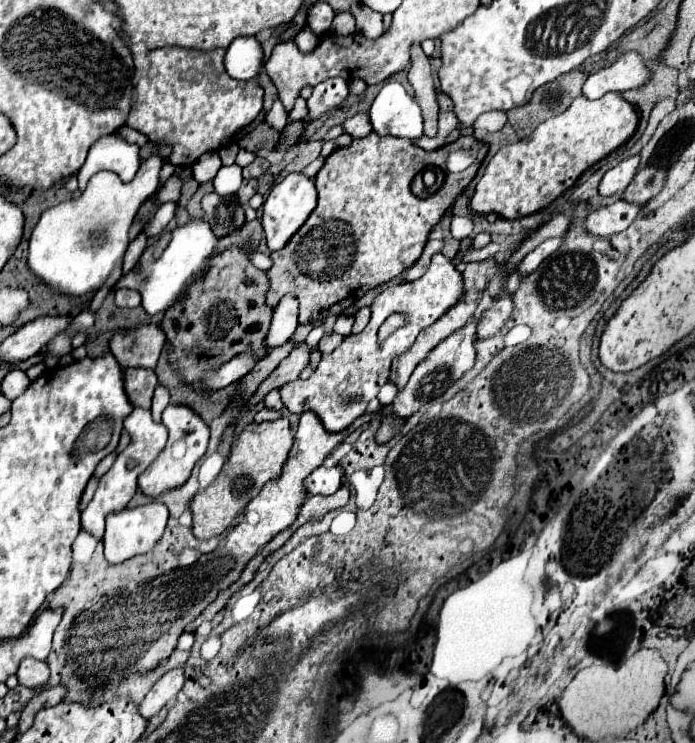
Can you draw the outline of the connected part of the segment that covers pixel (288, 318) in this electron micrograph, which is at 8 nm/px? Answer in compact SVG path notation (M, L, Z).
M285 296L273 310L271 326L269 326L269 332L265 338L267 346L273 350L273 348L285 344L297 326L299 326L297 300L293 296Z

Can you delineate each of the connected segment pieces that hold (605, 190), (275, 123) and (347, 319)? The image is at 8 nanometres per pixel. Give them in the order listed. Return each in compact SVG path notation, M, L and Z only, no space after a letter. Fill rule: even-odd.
M631 156L623 162L619 162L615 168L611 168L603 180L599 182L599 194L603 196L615 196L619 198L625 188L629 186L629 182L635 178L635 172L637 172L637 166L639 166L639 156Z
M279 100L273 102L273 108L267 112L265 122L267 122L273 130L277 130L277 132L281 132L281 130L287 126L287 110L281 106Z
M339 316L337 322L335 322L333 332L341 334L341 336L349 336L351 328L353 328L353 316Z

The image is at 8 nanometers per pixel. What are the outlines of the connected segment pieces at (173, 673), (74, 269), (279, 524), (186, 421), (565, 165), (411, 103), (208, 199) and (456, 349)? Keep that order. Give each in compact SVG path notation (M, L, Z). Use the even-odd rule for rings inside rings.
M175 668L169 670L167 674L163 674L155 686L147 692L147 696L143 698L143 702L139 704L139 714L143 718L153 718L159 714L159 710L165 706L165 702L173 696L177 696L177 692L183 686L183 668Z
M149 156L141 162L137 176L129 184L107 170L97 172L81 196L43 210L29 238L29 270L49 288L69 298L97 292L111 278L115 264L127 250L129 228L141 202L157 192L161 164L161 156Z
M313 412L301 414L295 444L281 476L263 486L263 490L247 504L241 522L227 534L227 540L217 550L207 554L207 562L197 560L191 568L171 570L135 590L123 590L115 598L105 596L97 606L85 610L75 620L63 644L69 654L67 664L73 668L73 676L83 678L89 688L103 690L109 684L117 684L127 674L147 674L167 660L183 628L195 620L209 602L213 602L219 590L227 588L241 576L245 564L263 548L263 544L293 524L299 508L307 500L305 478L321 466L333 448L361 426L361 422L363 420L357 420L341 434L329 434Z
M167 406L163 410L163 424L169 430L167 446L163 448L159 458L139 476L139 490L149 498L157 498L185 484L197 460L205 454L207 442L209 442L209 426L187 406Z
M609 92L599 100L579 96L565 112L539 124L525 140L503 146L479 178L471 198L471 210L477 214L495 212L501 218L517 220L549 206L587 168L625 144L635 132L637 112L621 96L621 92Z
M387 82L381 88L373 100L369 116L373 130L377 130L379 136L397 136L409 140L423 136L421 108L399 82Z
M212 192L203 196L203 210L213 226L213 232L223 238L227 234L233 234L245 224L243 208L237 200L237 196L225 196L222 198Z
M471 320L467 326L459 328L457 332L453 332L449 338L445 338L445 342L441 342L441 346L433 348L433 354L429 354L429 358L425 362L421 362L407 386L401 390L401 394L397 394L397 398L393 400L393 412L401 418L409 418L411 414L415 414L425 402L441 396L449 386L453 386L465 372L469 372L475 364L475 340L477 340L477 324L479 320Z

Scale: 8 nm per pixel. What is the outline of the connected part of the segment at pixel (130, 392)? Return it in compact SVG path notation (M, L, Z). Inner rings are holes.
M123 368L123 380L125 380L125 392L133 406L149 408L153 390L157 386L157 376L153 370L145 368Z

